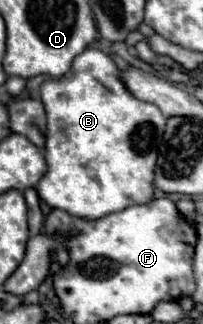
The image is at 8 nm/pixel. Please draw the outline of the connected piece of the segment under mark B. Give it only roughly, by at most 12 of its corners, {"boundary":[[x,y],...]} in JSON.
{"boundary":[[112,57],[44,81],[48,207],[152,201],[166,117]]}

